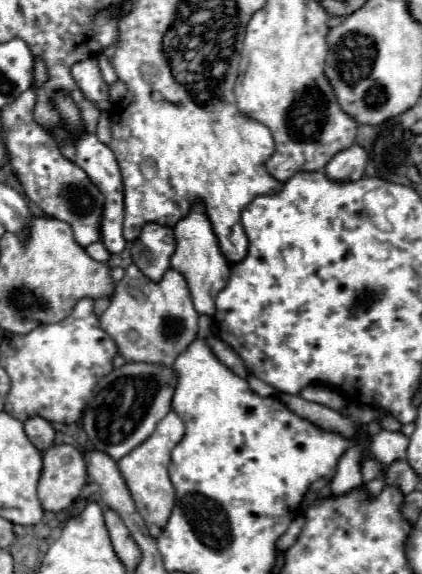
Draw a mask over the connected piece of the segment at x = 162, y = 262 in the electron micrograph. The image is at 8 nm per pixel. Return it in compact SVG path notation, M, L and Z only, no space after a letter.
M147 223L141 235L131 243L133 263L151 279L159 281L169 269L169 259L175 251L175 235L171 227Z

